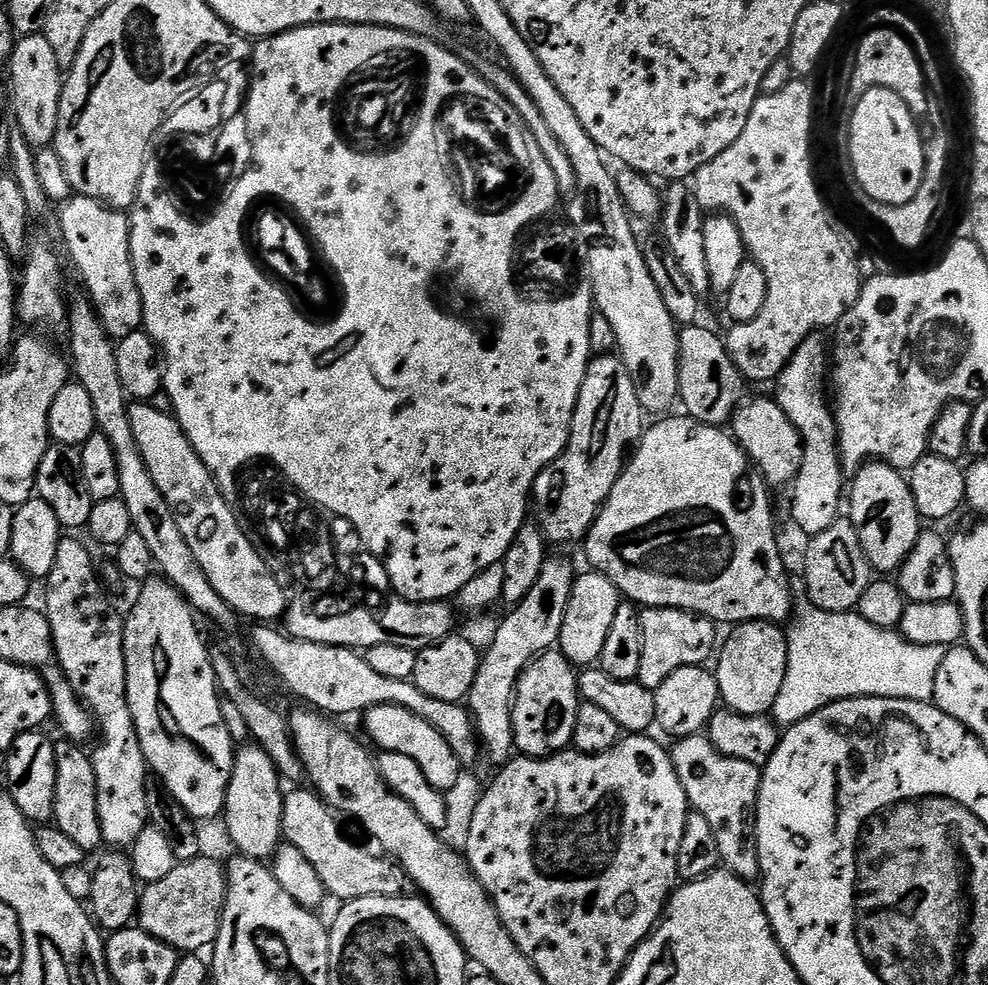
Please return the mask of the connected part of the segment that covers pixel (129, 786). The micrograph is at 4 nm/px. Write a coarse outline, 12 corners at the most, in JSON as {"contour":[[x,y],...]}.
{"contour":[[65,535],[44,592],[55,663],[91,712],[98,822],[150,824],[126,690],[125,617]]}

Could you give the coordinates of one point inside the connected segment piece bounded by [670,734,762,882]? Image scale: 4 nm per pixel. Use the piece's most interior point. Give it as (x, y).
(725, 790)

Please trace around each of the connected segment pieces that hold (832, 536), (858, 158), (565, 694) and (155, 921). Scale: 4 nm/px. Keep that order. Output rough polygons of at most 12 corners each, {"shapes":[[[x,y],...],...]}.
{"shapes":[[[840,518],[811,537],[807,599],[853,611],[870,583],[856,529]],[[872,88],[848,131],[851,175],[905,204],[924,177],[917,117]],[[559,650],[525,668],[512,697],[517,753],[571,745],[577,669]],[[177,863],[140,894],[138,924],[180,954],[215,945],[223,863]]]}

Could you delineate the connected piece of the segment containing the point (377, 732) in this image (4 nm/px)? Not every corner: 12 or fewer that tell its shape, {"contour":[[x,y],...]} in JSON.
{"contour":[[404,705],[363,713],[380,752],[414,758],[446,793],[462,765],[446,738]]}

